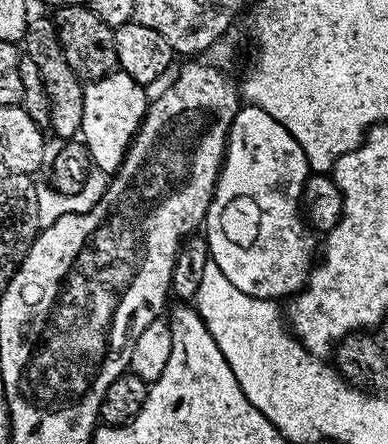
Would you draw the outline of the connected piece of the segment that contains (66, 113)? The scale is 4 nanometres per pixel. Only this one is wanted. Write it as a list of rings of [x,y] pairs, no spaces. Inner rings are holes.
[[[41,16],[38,20],[30,19],[25,30],[23,41],[23,52],[39,66],[42,80],[46,86],[46,94],[50,100],[50,122],[51,132],[54,137],[73,138],[81,131],[83,122],[83,94],[85,84],[67,66],[67,58],[61,49],[61,40],[57,36],[57,25],[52,19]]]

